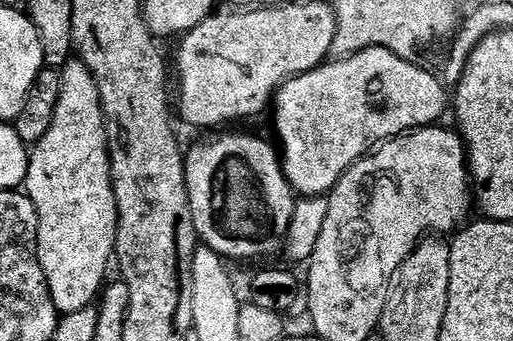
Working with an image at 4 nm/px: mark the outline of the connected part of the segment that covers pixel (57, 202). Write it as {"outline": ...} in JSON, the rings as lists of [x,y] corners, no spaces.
{"outline":[[[71,58],[60,71],[62,73],[60,102],[56,102],[56,114],[52,118],[52,126],[48,126],[48,134],[44,134],[44,138],[40,138],[40,142],[33,145],[30,152],[30,165],[28,166],[24,191],[30,197],[30,201],[36,206],[38,257],[40,258],[40,266],[44,270],[44,278],[48,282],[48,290],[52,294],[52,302],[58,307],[59,313],[65,314],[91,307],[99,299],[100,293],[107,283],[108,275],[106,276],[106,271],[112,268],[112,257],[115,255],[114,243],[118,233],[118,207],[114,197],[114,183],[110,177],[110,149],[106,146],[106,116],[102,113],[102,99],[100,98],[100,90],[98,89],[96,78],[92,74],[92,70],[88,70],[85,62],[77,58]]]}

